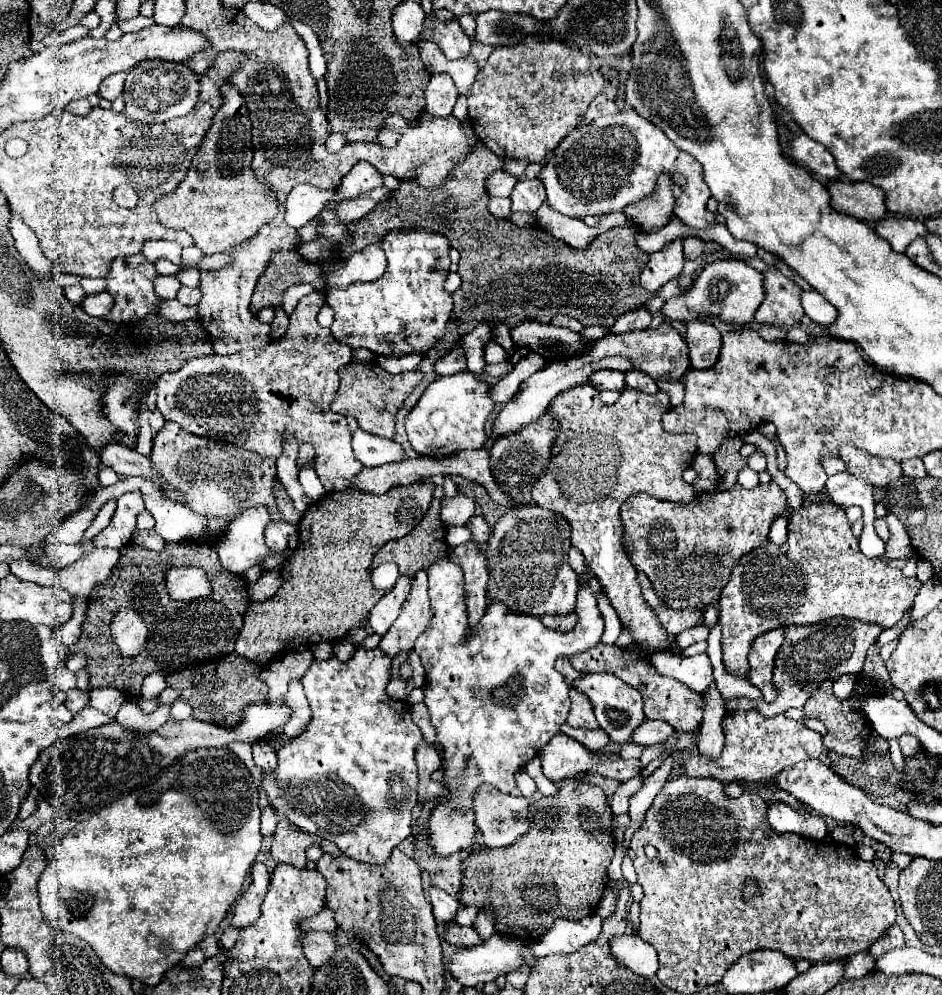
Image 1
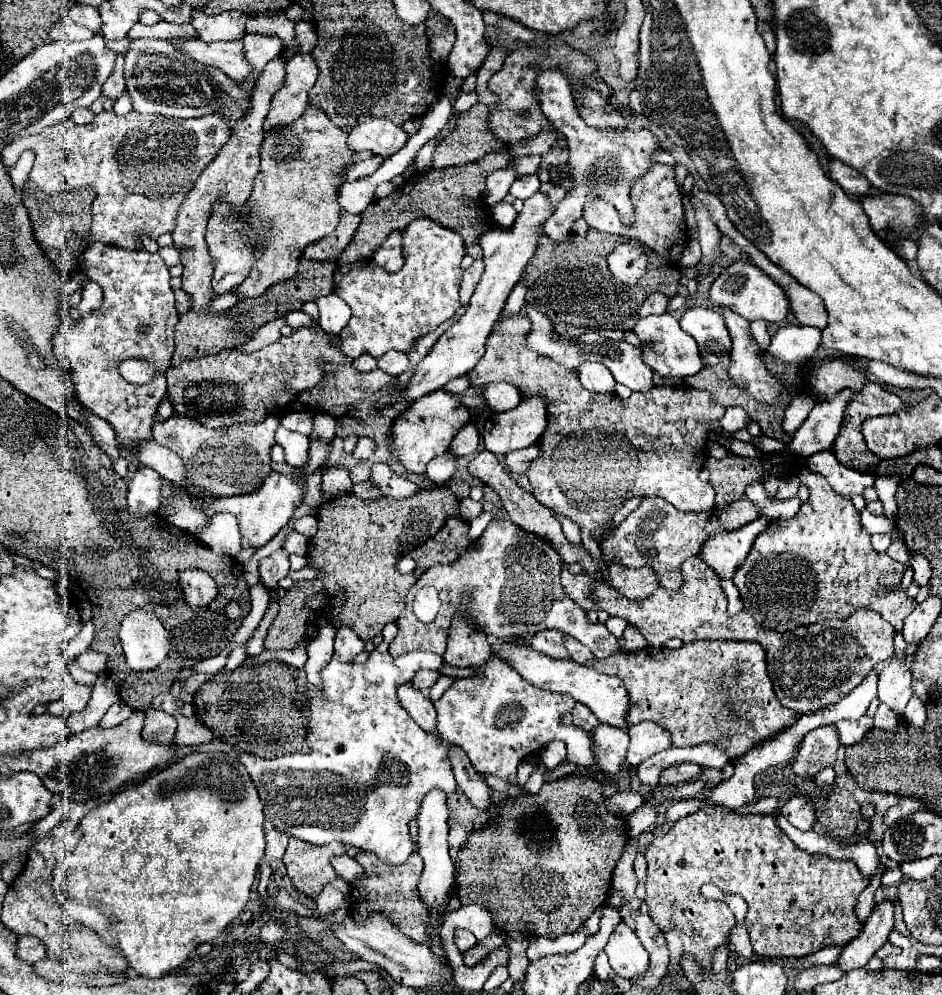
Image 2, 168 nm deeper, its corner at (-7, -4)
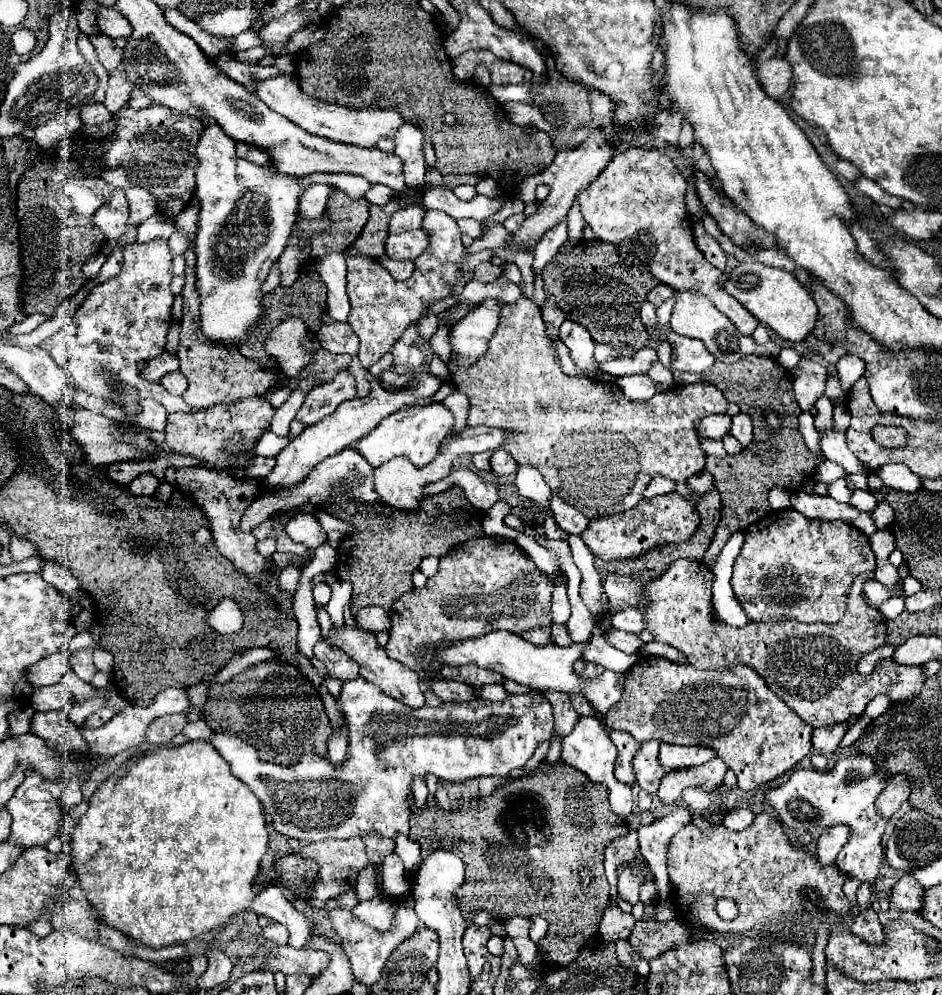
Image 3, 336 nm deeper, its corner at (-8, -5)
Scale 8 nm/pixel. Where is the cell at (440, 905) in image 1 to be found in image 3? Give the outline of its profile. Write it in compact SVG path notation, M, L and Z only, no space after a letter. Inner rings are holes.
M467 926L465 936L463 936L463 946L465 946L465 958L467 958L467 968L471 978L477 978L483 964L489 960L489 952L487 952L487 940L489 940L491 932L485 926Z

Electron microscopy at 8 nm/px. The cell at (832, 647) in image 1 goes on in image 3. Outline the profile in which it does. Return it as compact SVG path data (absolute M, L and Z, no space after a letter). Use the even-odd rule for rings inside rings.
M675 560L667 572L663 572L659 578L655 578L651 584L645 586L643 596L647 596L647 604L639 606L639 612L643 616L645 628L655 636L655 640L675 646L679 652L687 656L687 660L699 668L727 668L733 662L751 664L761 678L767 682L767 686L793 710L797 712L807 724L813 728L817 726L831 726L839 722L847 722L851 716L861 716L867 708L867 704L877 694L887 694L893 702L913 702L923 686L923 674L917 666L903 666L897 664L893 658L881 658L871 674L859 674L857 664L859 660L873 652L875 648L881 648L887 644L887 620L879 610L867 604L863 594L863 582L875 578L873 574L863 574L855 580L847 594L847 614L837 624L801 624L795 620L785 620L777 624L765 624L765 622L749 622L743 628L733 628L723 622L719 622L713 614L711 604L711 584L713 584L713 572L705 562L699 560Z

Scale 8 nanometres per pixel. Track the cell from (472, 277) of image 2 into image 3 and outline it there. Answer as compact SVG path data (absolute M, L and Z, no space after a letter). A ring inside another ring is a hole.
M438 326L436 333L432 336L431 345L442 362L447 363L451 356L451 347L448 342L447 326Z

